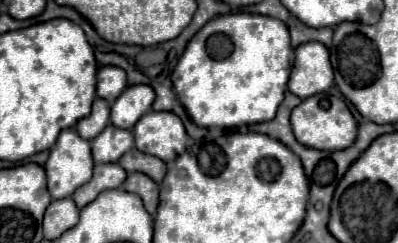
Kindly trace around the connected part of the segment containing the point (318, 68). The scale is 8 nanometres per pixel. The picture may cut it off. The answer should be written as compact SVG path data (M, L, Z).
M308 41L296 47L296 61L292 67L292 75L288 81L288 89L298 95L300 99L306 99L308 95L316 95L326 91L330 85L334 83L334 73L332 73L332 65L330 65L330 52L322 43L318 41Z

